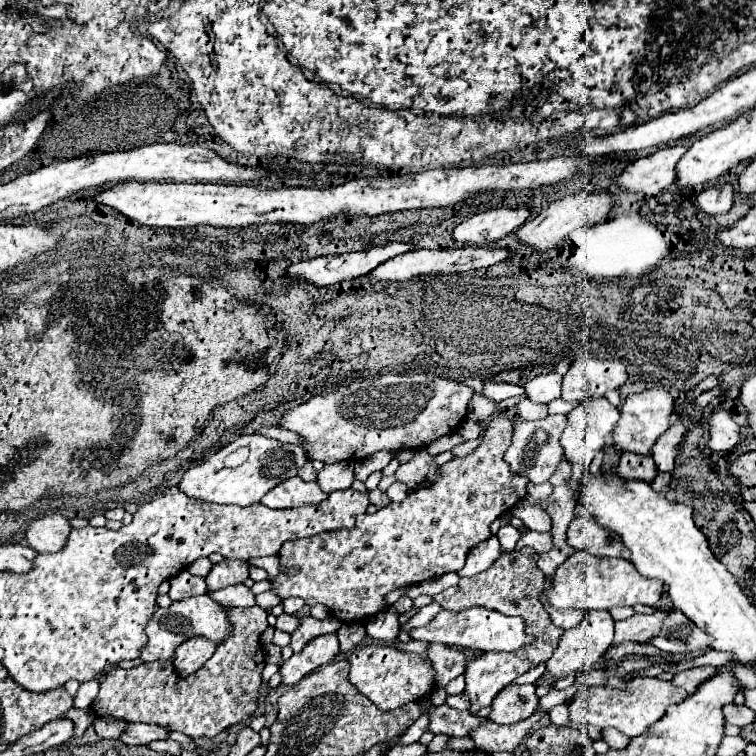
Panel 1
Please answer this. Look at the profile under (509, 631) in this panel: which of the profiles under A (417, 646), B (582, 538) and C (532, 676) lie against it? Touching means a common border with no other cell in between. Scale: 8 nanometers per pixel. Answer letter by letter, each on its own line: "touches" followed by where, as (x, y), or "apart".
A: touches (421, 639)
B: apart
C: apart

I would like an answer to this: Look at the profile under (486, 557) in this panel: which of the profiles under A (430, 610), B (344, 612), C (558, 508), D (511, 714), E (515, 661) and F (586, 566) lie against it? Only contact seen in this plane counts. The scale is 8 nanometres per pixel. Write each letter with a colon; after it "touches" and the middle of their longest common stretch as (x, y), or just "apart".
A: apart
B: touches (470, 549)
C: apart
D: apart
E: touches (484, 570)
F: apart

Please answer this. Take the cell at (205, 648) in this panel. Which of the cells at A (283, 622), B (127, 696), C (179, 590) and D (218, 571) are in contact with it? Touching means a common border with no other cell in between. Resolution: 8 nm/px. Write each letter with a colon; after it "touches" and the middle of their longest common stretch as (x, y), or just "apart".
A: apart
B: touches (197, 669)
C: apart
D: apart

